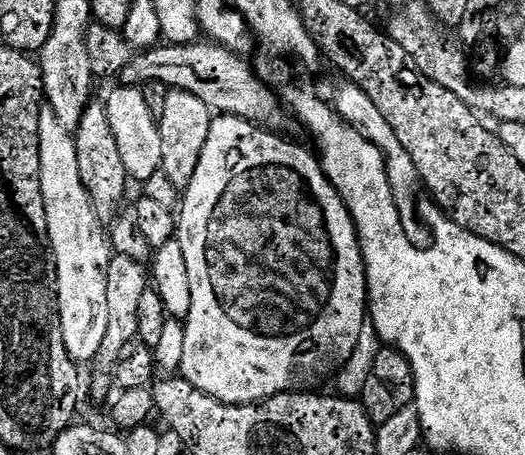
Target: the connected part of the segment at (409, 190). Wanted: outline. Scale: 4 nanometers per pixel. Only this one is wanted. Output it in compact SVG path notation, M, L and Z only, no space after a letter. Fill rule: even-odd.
M346 81L343 84L343 87L335 93L334 99L332 98L334 110L350 126L357 128L367 139L371 139L382 151L382 156L386 158L386 172L392 185L392 195L398 206L400 221L404 225L404 233L408 237L408 241L412 241L412 245L420 248L430 246L432 242L430 229L422 222L418 208L420 203L420 198L418 199L418 191L420 192L418 170L412 157L408 157L408 149L404 149L404 145L400 145L400 137L396 137L396 133L392 133L392 125L388 125L388 121L384 121L380 109L376 109L376 105L372 105L372 97L368 97L368 93L364 93L364 89L360 89L354 83Z

